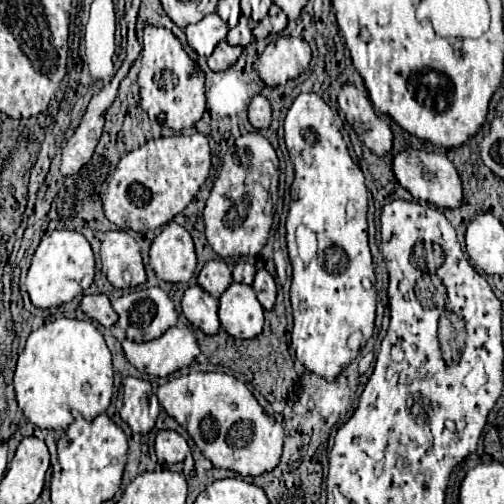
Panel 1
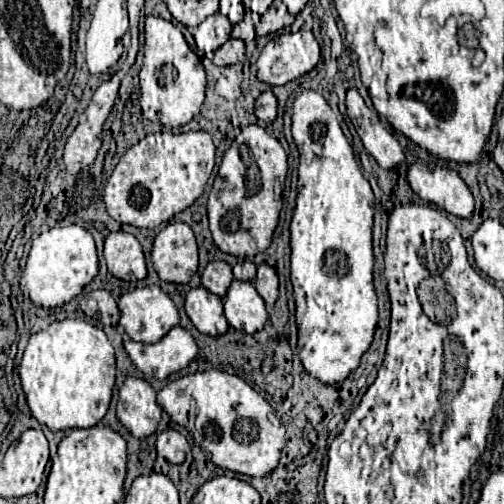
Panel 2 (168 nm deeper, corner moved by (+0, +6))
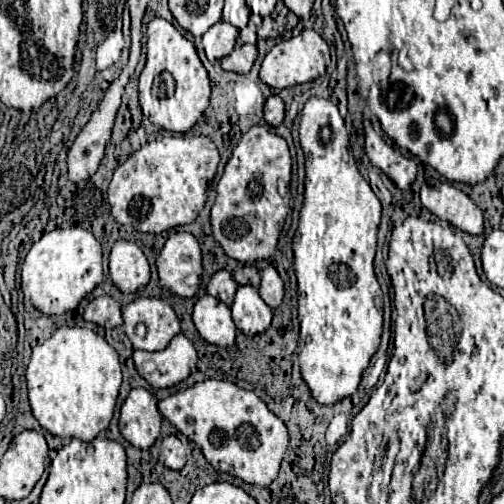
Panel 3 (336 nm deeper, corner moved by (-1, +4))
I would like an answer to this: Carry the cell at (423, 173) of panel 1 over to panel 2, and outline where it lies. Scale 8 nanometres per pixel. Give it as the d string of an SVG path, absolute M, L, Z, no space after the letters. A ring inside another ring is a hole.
M418 159L408 169L408 183L424 203L434 203L460 219L474 215L474 197L456 171Z

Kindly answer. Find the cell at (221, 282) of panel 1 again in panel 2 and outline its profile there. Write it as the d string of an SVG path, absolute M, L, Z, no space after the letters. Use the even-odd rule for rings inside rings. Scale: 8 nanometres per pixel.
M212 261L206 265L206 269L202 273L202 287L218 297L224 297L232 279L234 277L232 277L232 269L228 263Z

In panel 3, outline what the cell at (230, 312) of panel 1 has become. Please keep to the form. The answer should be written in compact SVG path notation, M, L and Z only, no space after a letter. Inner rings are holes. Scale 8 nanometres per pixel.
M251 285L237 287L231 313L235 327L249 337L263 333L271 325L271 315L273 315L267 303L263 303L259 291Z

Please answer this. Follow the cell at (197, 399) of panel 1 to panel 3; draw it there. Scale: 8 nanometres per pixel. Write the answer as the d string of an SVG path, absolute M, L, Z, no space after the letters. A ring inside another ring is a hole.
M205 379L201 383L195 383L191 387L179 389L177 393L165 397L159 401L159 411L165 419L171 421L171 425L181 431L183 435L187 435L191 441L195 441L195 445L203 451L205 459L219 471L231 473L247 483L253 485L269 485L277 473L279 473L280 465L283 460L283 453L287 449L287 427L285 423L273 415L269 411L269 407L253 393L247 389L237 387L231 381L219 381L219 379Z

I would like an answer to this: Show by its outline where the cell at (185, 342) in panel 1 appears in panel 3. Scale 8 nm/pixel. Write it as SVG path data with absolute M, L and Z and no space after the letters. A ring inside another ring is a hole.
M175 335L163 351L147 353L135 351L133 361L137 373L155 389L177 385L185 381L191 369L197 365L197 351L193 343L183 335Z

